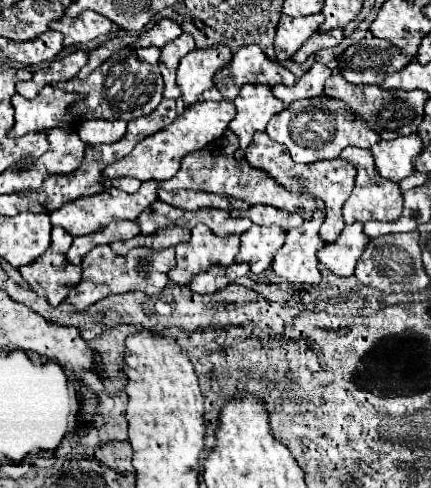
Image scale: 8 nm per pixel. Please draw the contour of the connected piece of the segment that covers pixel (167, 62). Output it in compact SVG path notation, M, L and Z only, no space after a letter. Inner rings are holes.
M181 34L179 38L171 40L167 46L161 48L161 58L159 58L159 68L161 68L161 74L163 74L163 80L165 80L165 90L163 90L163 96L165 98L173 98L177 100L181 96L177 84L175 84L175 70L179 66L179 60L187 54L187 52L193 52L195 50L195 42L191 36L187 34Z

